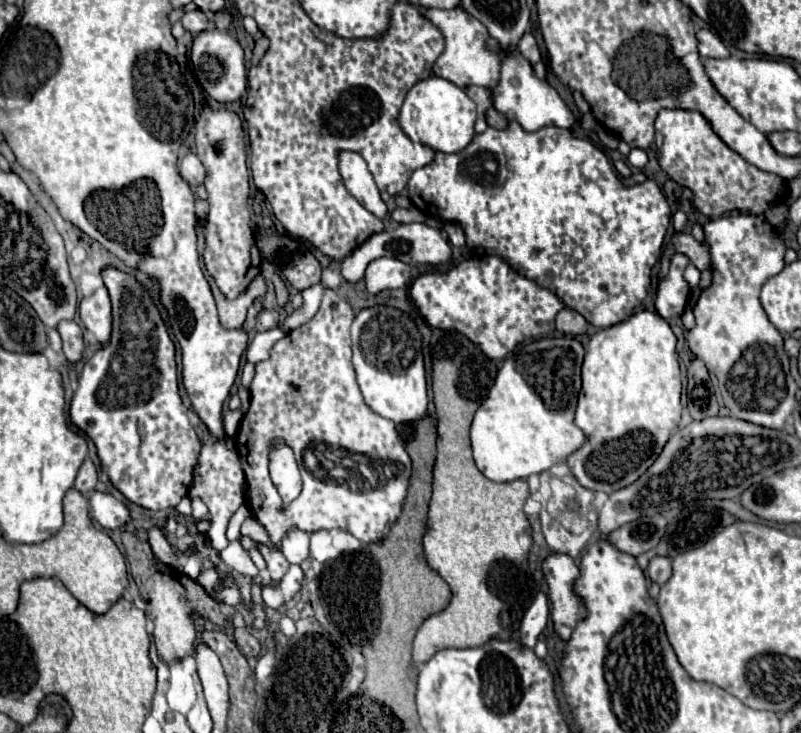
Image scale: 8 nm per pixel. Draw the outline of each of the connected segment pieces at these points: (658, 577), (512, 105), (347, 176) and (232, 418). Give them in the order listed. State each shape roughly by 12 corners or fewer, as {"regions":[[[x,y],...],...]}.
{"regions":[[[668,556],[650,560],[648,576],[662,586],[672,574]],[[520,52],[502,60],[494,108],[526,132],[576,118]],[[340,152],[346,190],[374,216],[388,216],[360,154]],[[228,410],[224,414],[224,430],[230,438],[242,420],[240,410]]]}

